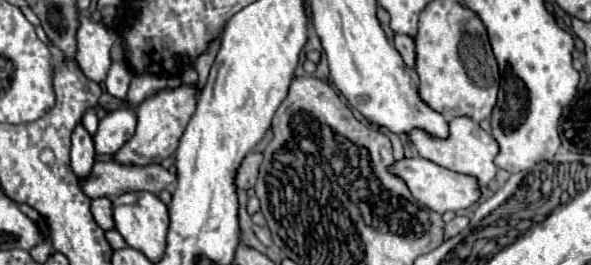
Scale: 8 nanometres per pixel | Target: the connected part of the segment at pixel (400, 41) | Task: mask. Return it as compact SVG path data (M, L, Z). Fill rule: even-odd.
M395 35L395 47L409 67L415 67L415 43L407 35Z

